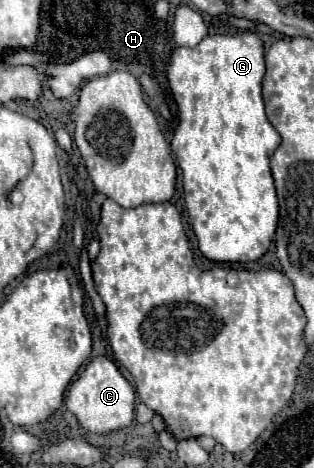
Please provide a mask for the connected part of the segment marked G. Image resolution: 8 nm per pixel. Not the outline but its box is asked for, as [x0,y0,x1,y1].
[164,31,280,263]

